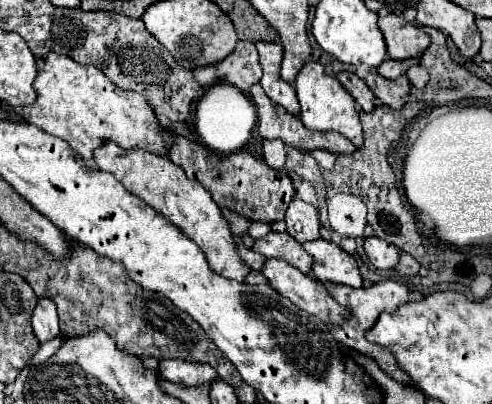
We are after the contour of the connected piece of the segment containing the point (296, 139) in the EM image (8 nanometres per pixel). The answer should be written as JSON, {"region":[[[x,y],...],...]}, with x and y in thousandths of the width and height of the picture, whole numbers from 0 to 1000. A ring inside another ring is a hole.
{"region":[[[516,208],[508,218],[508,243],[520,262],[520,277],[524,277],[524,327],[533,342],[545,342],[545,347],[573,347],[577,356],[593,361],[593,366],[606,366],[606,371],[642,371],[642,366],[659,366],[659,371],[671,371],[679,381],[715,381],[724,371],[724,361],[715,351],[707,351],[695,332],[687,327],[634,327],[634,322],[622,322],[622,312],[614,312],[610,292],[585,282],[581,272],[573,272],[573,262],[557,257],[533,223],[528,208]]]}

